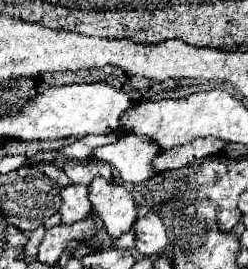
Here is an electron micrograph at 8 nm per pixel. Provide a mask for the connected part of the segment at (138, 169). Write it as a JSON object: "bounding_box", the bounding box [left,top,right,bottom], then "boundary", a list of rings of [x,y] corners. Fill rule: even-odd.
{"bounding_box":[93,133,161,183],"boundary":[[[127,133],[117,143],[97,147],[93,151],[93,157],[115,167],[115,171],[123,181],[143,183],[159,175],[159,171],[151,167],[159,151],[161,147],[157,147],[157,143],[151,143],[151,139],[143,139],[135,133]]]}

